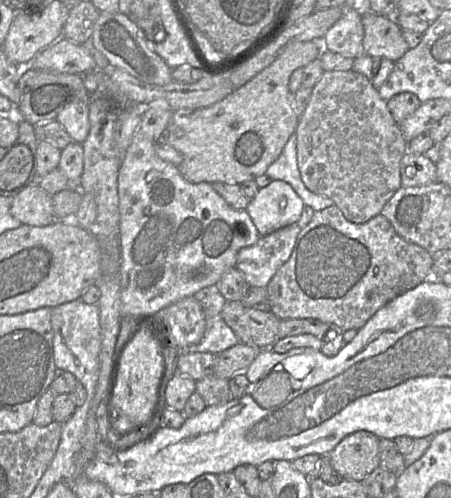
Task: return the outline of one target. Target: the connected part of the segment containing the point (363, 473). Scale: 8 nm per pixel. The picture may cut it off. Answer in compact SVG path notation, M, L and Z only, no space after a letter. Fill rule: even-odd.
M360 430L343 438L328 457L343 479L362 482L380 466L380 438Z

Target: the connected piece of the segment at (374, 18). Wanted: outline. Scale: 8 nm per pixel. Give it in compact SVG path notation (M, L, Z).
M368 10L363 12L362 24L365 55L372 58L383 57L396 62L409 50L403 38L403 30L394 17L376 15Z

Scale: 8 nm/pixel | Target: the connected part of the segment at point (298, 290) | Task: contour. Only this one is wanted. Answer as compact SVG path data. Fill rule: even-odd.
M336 205L315 211L310 222L299 232L289 259L276 271L267 285L269 310L279 319L318 319L328 323L332 328L344 332L349 329L362 328L366 322L384 305L400 294L415 288L429 278L432 278L434 256L421 246L403 239L393 228L389 220L382 214L371 218L365 223L357 224L345 218Z

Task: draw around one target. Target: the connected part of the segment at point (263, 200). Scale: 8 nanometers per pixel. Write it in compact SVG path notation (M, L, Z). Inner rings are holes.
M273 180L266 187L259 188L245 210L260 236L264 236L297 223L304 205L303 200L289 183Z

